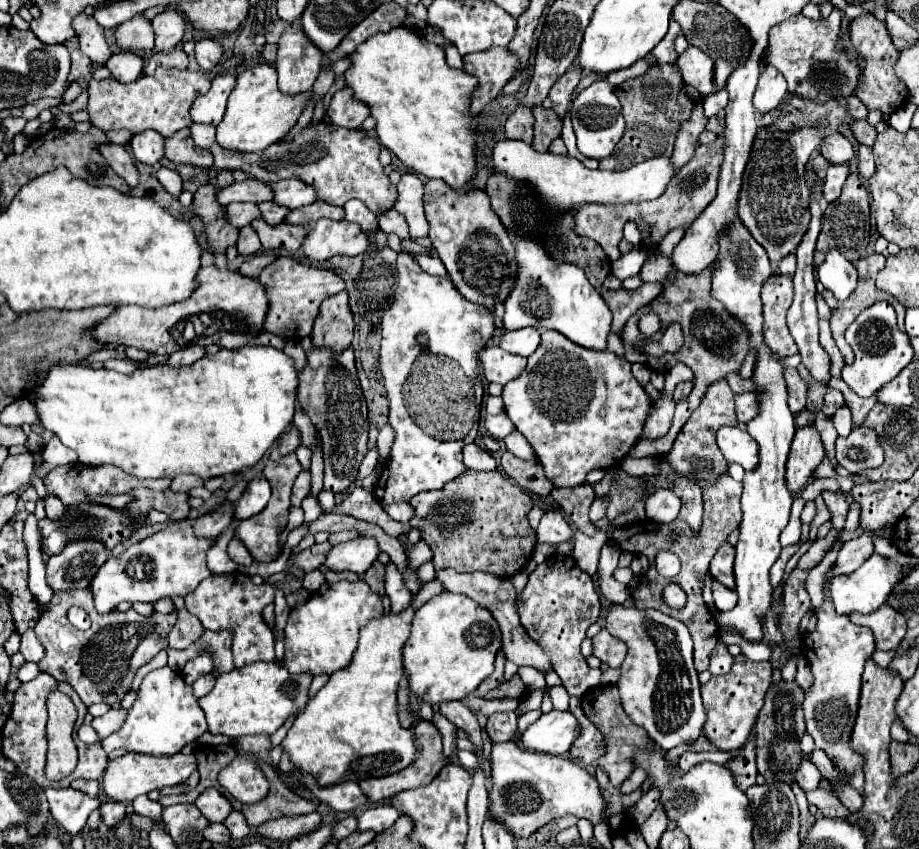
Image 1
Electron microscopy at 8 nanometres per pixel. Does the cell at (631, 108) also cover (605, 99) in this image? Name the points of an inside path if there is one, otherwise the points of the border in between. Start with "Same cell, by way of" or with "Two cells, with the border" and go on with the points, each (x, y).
Two cells, with the border (599, 161), (608, 158), (612, 154), (616, 144), (618, 144), (625, 132), (625, 120), (620, 101), (615, 93), (615, 87)

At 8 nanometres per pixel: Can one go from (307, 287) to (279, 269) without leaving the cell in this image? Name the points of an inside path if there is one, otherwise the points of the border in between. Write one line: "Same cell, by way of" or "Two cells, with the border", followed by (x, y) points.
Same cell, by way of (298, 274)

